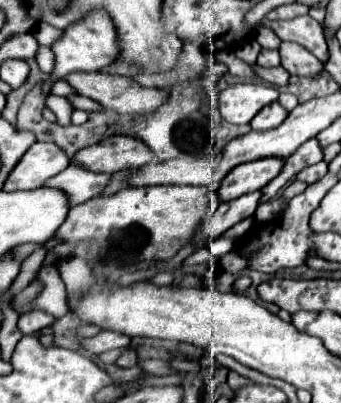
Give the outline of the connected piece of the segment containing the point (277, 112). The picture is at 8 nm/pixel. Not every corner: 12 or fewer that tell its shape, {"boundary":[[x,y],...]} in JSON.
{"boundary":[[273,102],[265,106],[253,120],[255,132],[277,128],[287,110]]}

